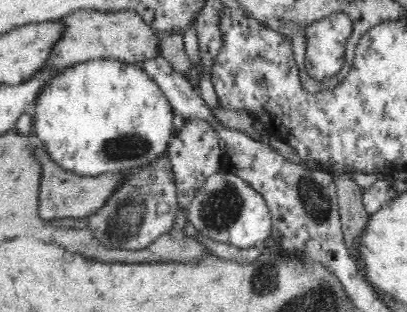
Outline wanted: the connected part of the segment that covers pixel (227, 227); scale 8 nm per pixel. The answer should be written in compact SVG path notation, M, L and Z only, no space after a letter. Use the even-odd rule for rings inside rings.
M226 171L210 175L205 179L203 185L195 190L195 195L188 205L188 216L199 232L213 238L213 240L227 242L235 247L258 247L271 233L272 215L263 195L251 187L247 180Z

